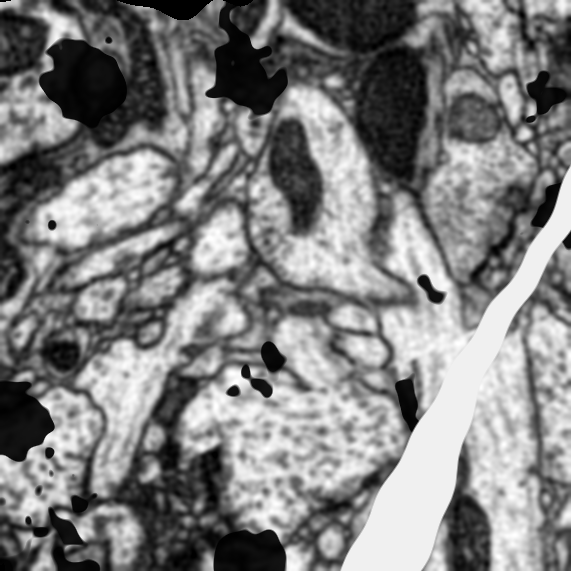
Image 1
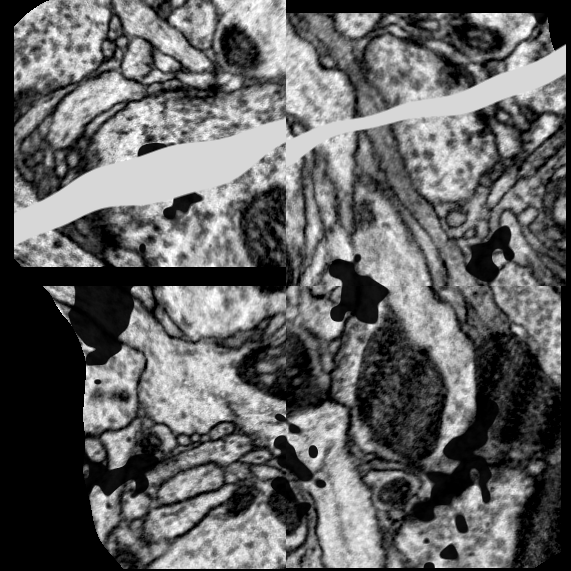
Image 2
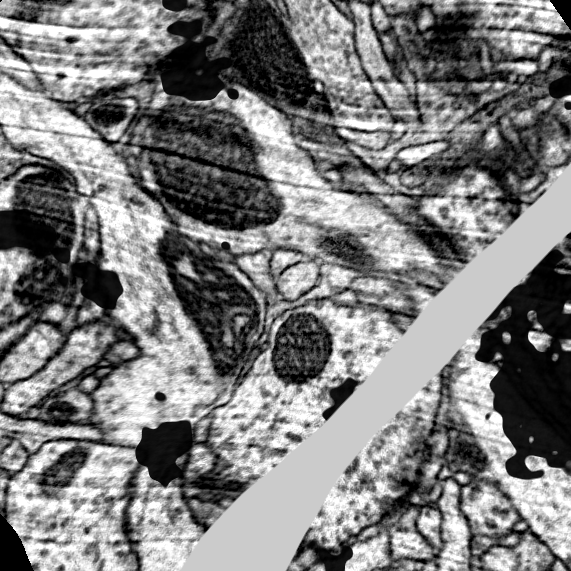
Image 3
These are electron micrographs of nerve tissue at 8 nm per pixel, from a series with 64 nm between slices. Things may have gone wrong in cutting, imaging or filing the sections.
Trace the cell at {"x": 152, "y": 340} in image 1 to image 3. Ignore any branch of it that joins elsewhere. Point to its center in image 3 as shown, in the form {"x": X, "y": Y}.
{"x": 120, "y": 353}

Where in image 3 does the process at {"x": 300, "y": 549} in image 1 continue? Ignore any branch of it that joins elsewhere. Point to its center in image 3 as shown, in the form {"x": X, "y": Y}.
{"x": 356, "y": 564}

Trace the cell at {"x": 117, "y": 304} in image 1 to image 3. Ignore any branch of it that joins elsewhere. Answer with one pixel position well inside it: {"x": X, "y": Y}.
{"x": 27, "y": 354}

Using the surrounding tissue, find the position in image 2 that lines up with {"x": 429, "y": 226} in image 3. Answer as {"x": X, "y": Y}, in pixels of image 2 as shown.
{"x": 409, "y": 171}

